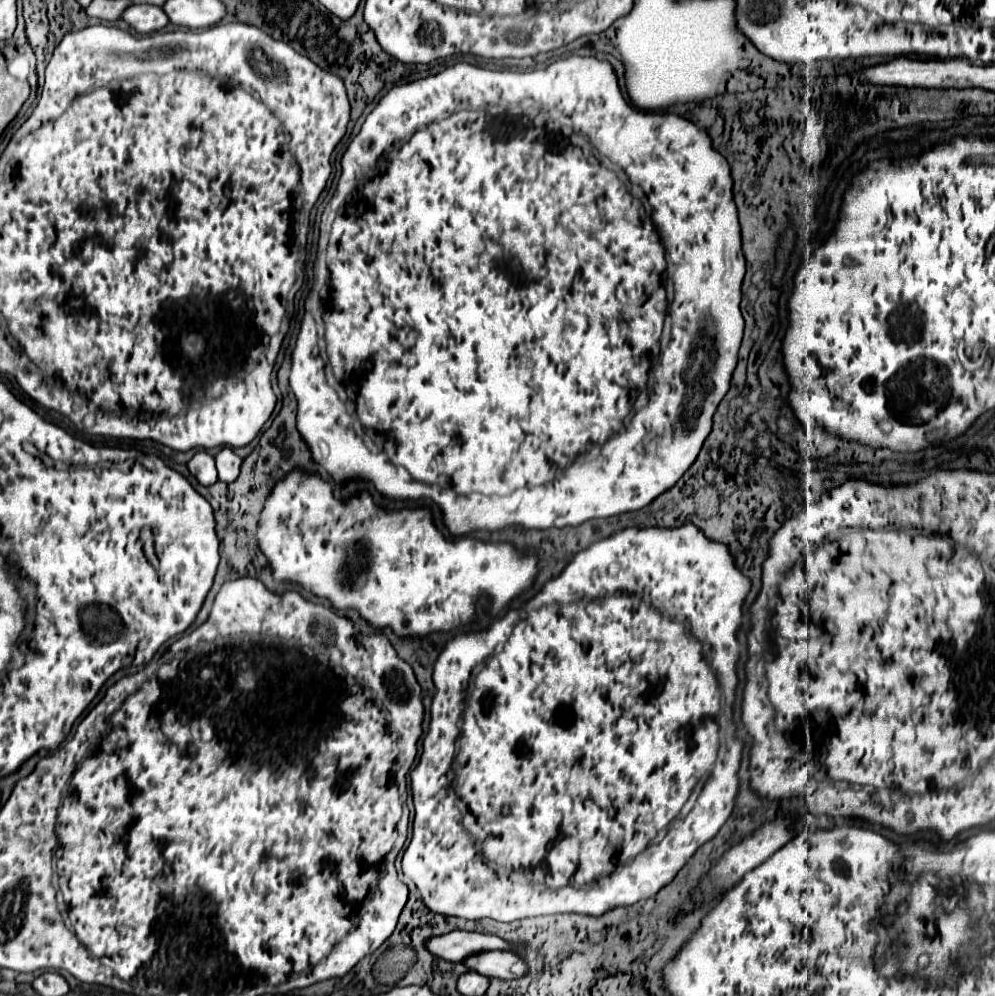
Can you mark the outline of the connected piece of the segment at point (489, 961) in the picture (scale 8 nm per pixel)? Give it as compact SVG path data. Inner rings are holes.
M501 950L471 956L465 960L465 964L469 970L501 980L513 980L527 974L527 962L523 956L513 952L501 952Z

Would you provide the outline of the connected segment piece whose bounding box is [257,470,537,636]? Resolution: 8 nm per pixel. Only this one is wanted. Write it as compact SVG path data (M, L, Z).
M293 470L275 484L265 500L257 538L277 582L297 582L315 596L329 598L335 608L357 608L371 626L393 628L397 636L427 636L473 620L479 594L489 594L493 598L491 612L495 614L509 600L527 590L537 574L537 556L533 552L519 552L505 542L485 544L473 538L447 540L435 528L427 508L387 512L375 506L367 492L351 496L347 504L341 504L341 500L333 498L329 480L323 480L317 472L307 474L303 470Z

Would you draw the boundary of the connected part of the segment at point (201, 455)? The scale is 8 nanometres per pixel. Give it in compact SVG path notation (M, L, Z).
M197 452L189 464L187 464L189 472L197 478L199 484L203 486L211 486L217 482L217 470L215 470L215 460L211 454L207 452Z

